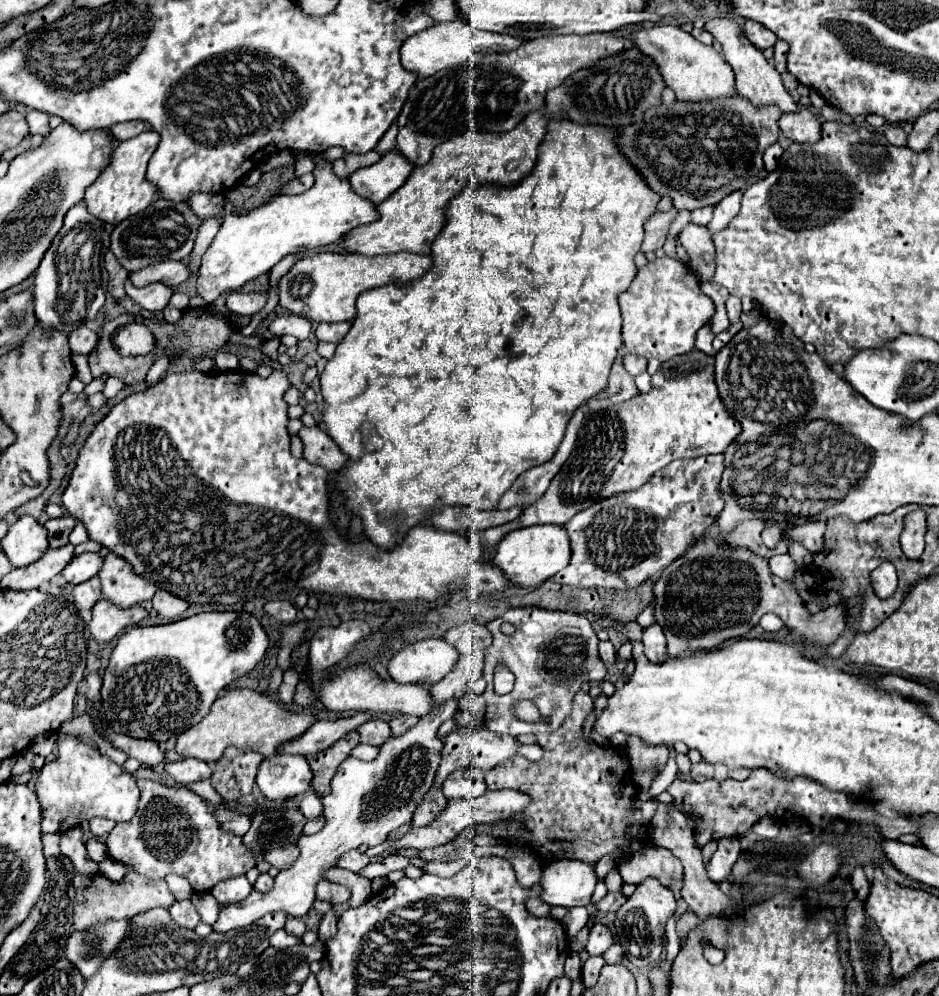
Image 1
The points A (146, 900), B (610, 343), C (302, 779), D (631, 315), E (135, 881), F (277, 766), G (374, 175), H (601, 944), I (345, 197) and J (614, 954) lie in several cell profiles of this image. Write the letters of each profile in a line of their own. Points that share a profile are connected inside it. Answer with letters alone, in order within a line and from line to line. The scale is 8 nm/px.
A E
B
C F
D
G
H
I
J

